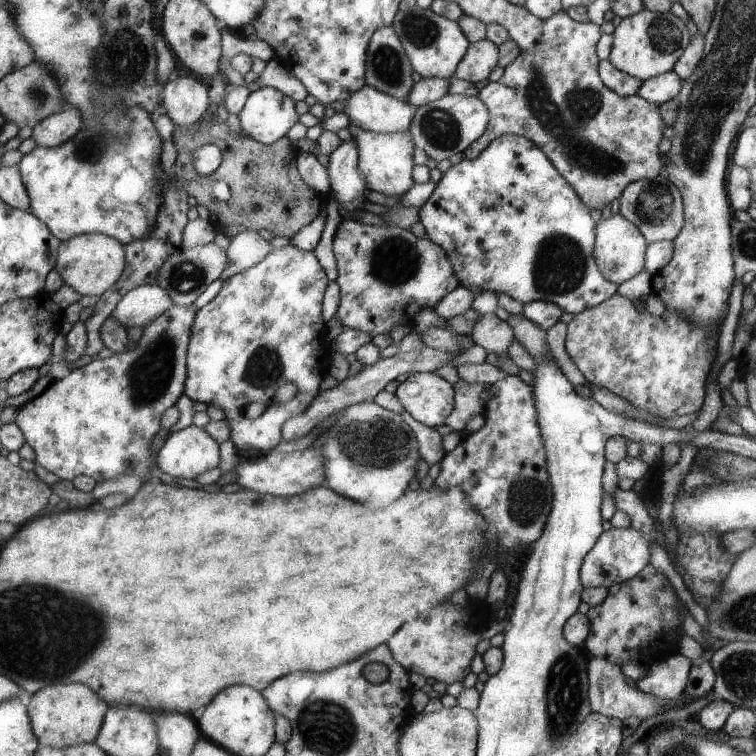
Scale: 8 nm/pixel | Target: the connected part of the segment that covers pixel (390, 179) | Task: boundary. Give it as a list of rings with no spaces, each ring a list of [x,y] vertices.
[[[362,130],[354,137],[359,150],[359,169],[371,191],[386,196],[402,196],[415,185],[414,179],[414,146],[409,132],[384,134]]]

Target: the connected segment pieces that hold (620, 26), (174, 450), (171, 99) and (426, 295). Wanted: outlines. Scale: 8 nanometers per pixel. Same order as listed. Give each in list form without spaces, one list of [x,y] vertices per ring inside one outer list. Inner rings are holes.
[[[644,8],[632,16],[616,20],[615,27],[608,60],[618,70],[640,80],[672,71],[676,61],[683,56],[687,46],[691,44],[692,34],[688,32],[686,22],[672,14],[671,11],[658,14]]]
[[[192,424],[170,432],[158,453],[157,462],[160,470],[170,474],[174,480],[194,480],[206,470],[218,467],[220,446],[207,430]]]
[[[173,75],[163,90],[163,107],[172,122],[188,126],[200,121],[208,109],[208,91],[192,76]]]
[[[342,219],[333,238],[337,260],[340,304],[336,316],[344,327],[373,335],[390,333],[396,326],[412,325],[410,320],[424,306],[434,310],[436,304],[460,282],[450,266],[451,259],[431,239],[420,238],[398,225],[368,225]]]

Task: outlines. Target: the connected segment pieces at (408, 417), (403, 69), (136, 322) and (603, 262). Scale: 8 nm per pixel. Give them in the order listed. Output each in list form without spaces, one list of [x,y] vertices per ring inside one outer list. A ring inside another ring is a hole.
[[[406,409],[401,415],[404,422],[414,431],[416,440],[418,440],[420,456],[424,458],[430,467],[442,462],[442,458],[446,456],[447,452],[442,446],[442,436],[438,431],[418,422]]]
[[[393,26],[376,30],[367,49],[366,85],[407,100],[415,82],[412,64]]]
[[[157,284],[140,285],[128,290],[118,300],[116,312],[112,316],[116,316],[116,320],[124,328],[129,329],[134,326],[146,328],[158,316],[162,316],[168,308],[172,308],[172,305],[170,296]]]
[[[619,214],[612,215],[606,220],[599,221],[599,228],[596,229],[596,262],[603,277],[617,285],[625,280],[636,276],[638,272],[645,269],[647,238],[640,232],[639,226],[628,222]]]

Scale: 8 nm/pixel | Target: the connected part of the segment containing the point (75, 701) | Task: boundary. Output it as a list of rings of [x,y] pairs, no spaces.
[[[84,684],[47,686],[29,698],[30,714],[42,747],[70,748],[97,742],[111,706]]]

